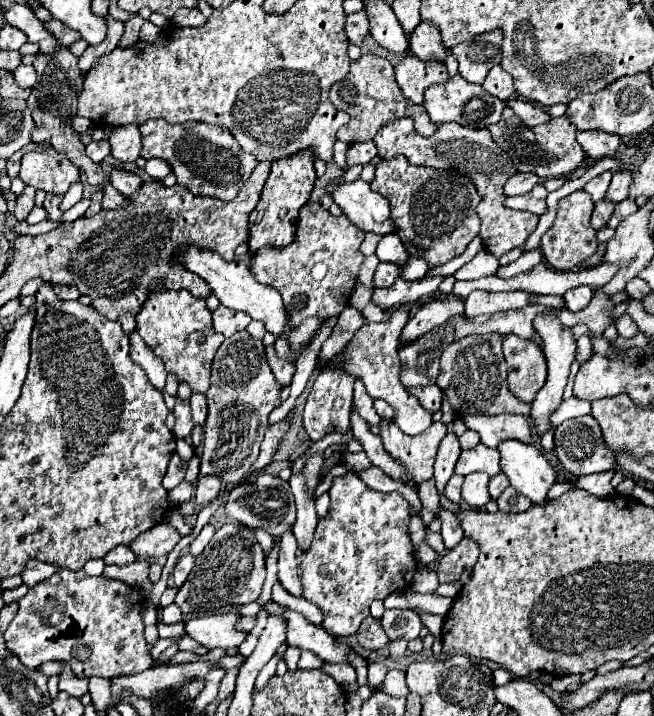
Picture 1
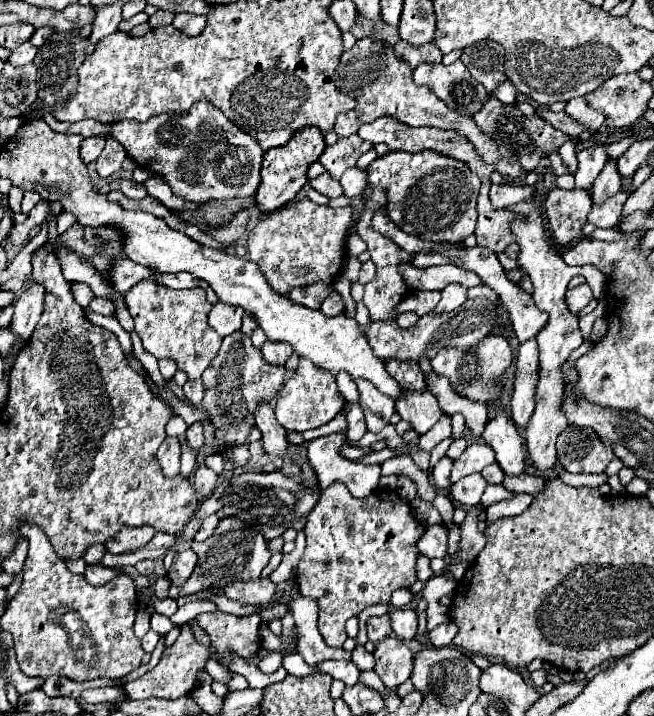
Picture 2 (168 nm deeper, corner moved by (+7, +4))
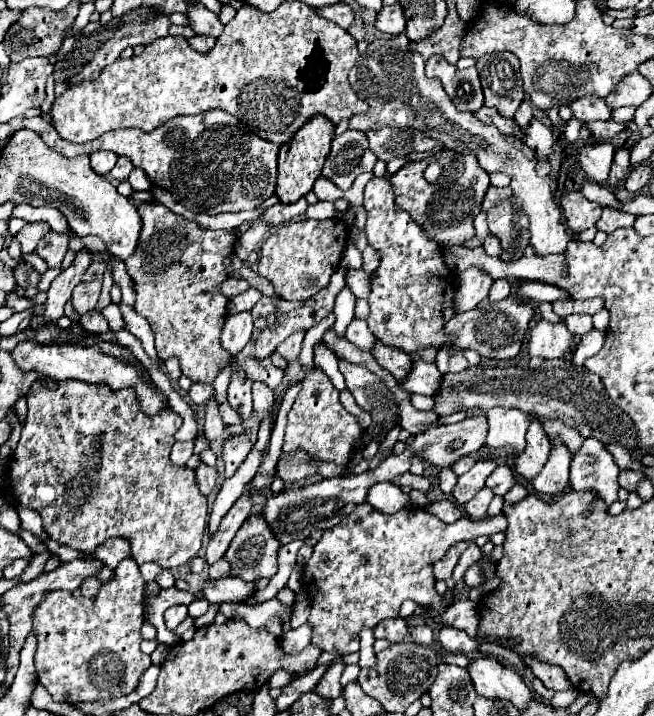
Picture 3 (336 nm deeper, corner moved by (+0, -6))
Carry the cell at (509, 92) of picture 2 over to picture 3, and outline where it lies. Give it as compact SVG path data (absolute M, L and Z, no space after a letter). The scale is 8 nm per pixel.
M525 100L525 102L519 106L517 114L515 114L515 122L517 122L519 126L527 128L527 126L529 126L529 122L531 122L531 118L533 118L533 106L531 106L531 102L529 102L529 100Z

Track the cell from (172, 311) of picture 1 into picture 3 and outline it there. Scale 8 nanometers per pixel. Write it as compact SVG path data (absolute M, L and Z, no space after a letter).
M145 202L139 206L139 216L143 220L139 246L135 254L127 258L125 266L135 282L135 310L145 316L155 334L155 348L161 360L177 356L181 362L181 370L193 382L213 384L215 376L225 364L231 364L231 356L221 346L221 328L227 316L229 298L219 292L219 286L229 278L225 260L231 256L233 246L237 242L237 228L227 230L207 230L201 224L187 220L183 216L175 216L169 208L155 202Z

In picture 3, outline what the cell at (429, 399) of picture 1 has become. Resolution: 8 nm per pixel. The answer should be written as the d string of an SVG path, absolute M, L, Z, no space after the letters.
M377 342L371 354L381 368L389 370L395 376L395 380L403 380L411 370L411 356L403 350L395 350L391 346L383 346L381 342Z

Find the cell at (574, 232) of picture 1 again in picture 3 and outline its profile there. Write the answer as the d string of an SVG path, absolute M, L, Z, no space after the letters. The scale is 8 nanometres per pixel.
M569 192L569 194L565 194L561 198L561 210L563 210L565 224L575 234L581 232L581 230L587 230L587 228L595 226L595 222L601 216L601 204L589 202L581 192Z

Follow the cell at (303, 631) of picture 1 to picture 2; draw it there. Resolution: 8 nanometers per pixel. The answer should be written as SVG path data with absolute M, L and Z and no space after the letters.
M270 578L226 586L224 594L244 606L254 606L264 622L282 620L288 612L288 608L276 600L276 584Z

